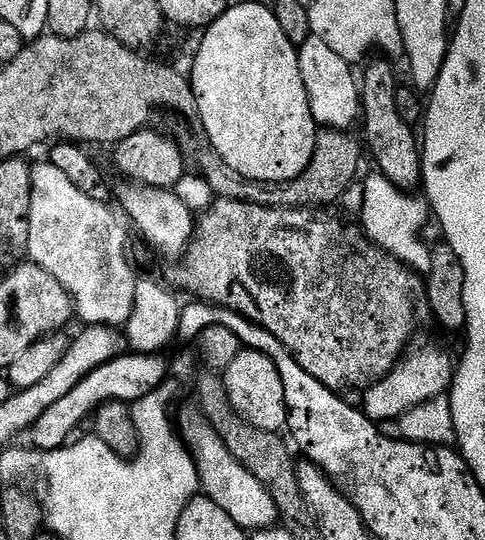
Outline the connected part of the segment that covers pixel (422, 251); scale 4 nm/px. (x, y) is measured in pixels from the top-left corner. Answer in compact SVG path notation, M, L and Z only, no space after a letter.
M376 171L370 173L370 177L364 178L363 181L365 194L363 211L359 214L360 228L365 230L365 234L376 245L383 247L383 251L395 255L395 259L409 266L414 273L428 274L433 251L430 242L427 243L421 238L421 232L424 231L425 224L431 221L429 202L424 196L414 195L412 192L395 187L395 183L391 183L391 179L387 179L382 173Z

